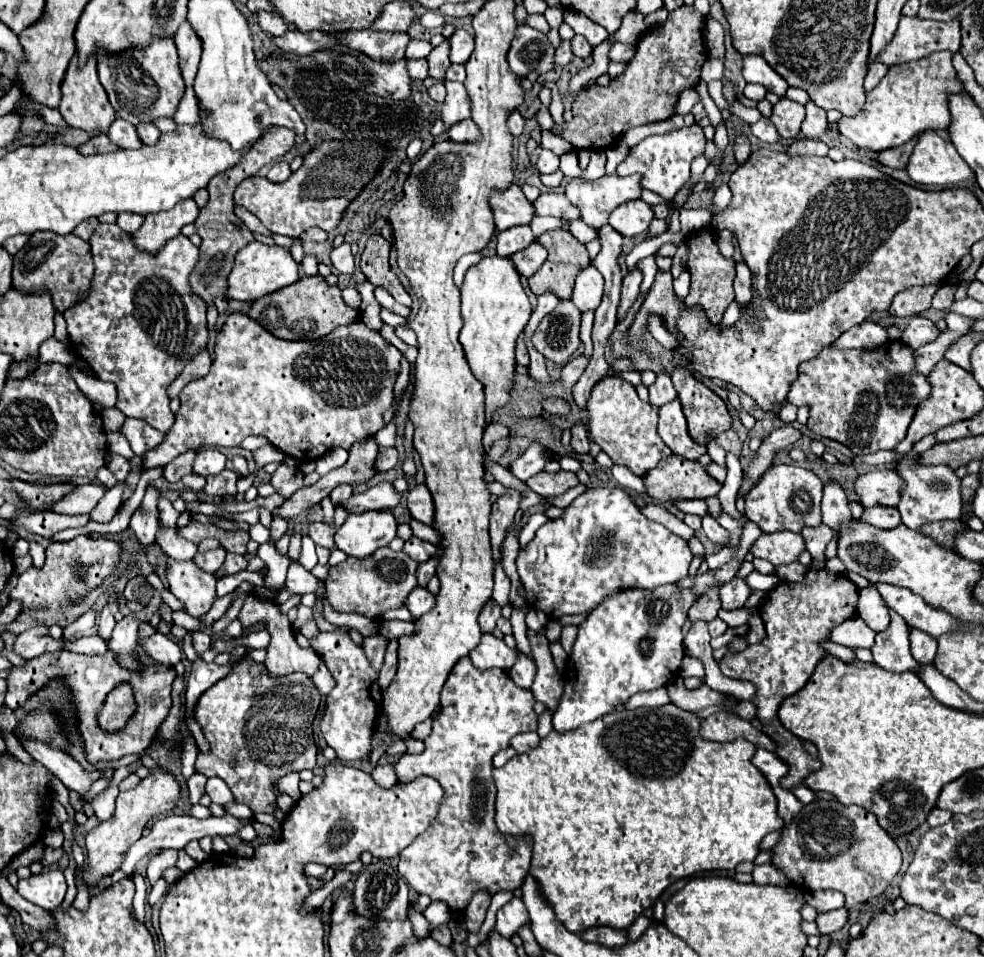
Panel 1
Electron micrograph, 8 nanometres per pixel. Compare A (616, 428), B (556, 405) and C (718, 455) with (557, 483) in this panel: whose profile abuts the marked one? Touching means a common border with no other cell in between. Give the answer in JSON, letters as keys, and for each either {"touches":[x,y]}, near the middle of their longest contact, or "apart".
{"A":"apart","B":"apart","C":"apart"}

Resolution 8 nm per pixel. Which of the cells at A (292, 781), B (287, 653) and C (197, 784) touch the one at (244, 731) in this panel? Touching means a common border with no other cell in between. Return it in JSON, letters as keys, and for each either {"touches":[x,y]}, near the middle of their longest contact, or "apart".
{"A":{"touches":[280,777]},"B":{"touches":[284,675]},"C":{"touches":[203,773]}}

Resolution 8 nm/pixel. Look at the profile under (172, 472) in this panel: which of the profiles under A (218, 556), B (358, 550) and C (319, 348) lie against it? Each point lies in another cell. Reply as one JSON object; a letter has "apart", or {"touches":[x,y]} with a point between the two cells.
{"A":"apart","B":"apart","C":{"touches":[179,455]}}

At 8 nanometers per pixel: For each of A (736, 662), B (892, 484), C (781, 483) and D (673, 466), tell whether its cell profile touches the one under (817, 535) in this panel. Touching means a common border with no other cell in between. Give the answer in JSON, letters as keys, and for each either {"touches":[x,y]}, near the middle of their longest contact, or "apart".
{"A":{"touches":[816,570]},"B":"apart","C":{"touches":[809,526]},"D":"apart"}

